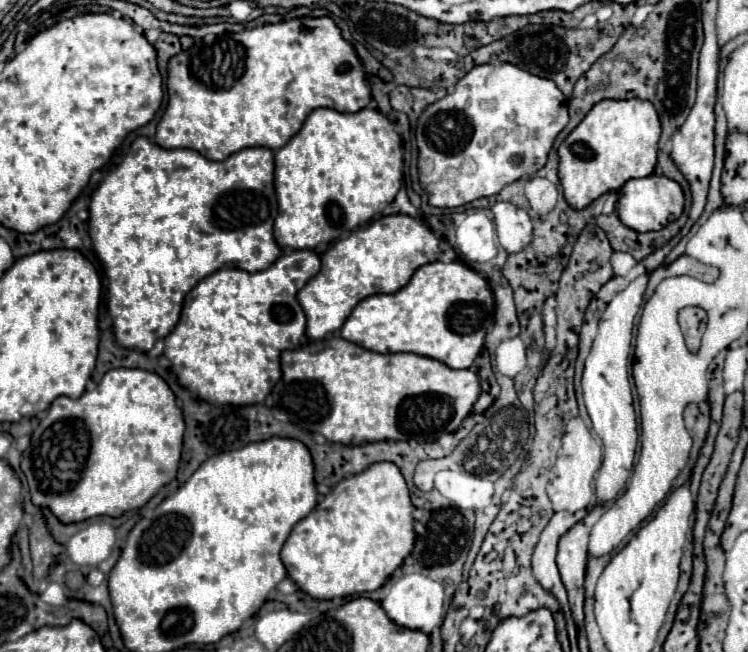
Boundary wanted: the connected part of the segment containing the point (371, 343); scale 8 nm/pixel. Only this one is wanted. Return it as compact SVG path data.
M430 262L394 294L364 298L344 322L344 340L380 354L412 352L444 362L450 368L470 368L484 348L484 336L494 320L494 300L488 280L466 264Z

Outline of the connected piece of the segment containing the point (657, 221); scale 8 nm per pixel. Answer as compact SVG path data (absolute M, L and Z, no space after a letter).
M650 174L646 178L636 178L628 180L620 190L618 190L618 202L616 202L616 212L624 224L636 232L650 232L650 230L660 230L668 226L670 222L678 220L684 210L684 192L678 182L666 178L666 176L656 176Z

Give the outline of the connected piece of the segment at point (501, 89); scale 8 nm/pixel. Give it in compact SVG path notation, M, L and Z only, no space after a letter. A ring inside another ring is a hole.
M492 62L492 64L482 64L482 66L474 66L456 86L454 90L450 90L442 100L430 104L420 120L418 120L418 128L416 128L416 144L418 144L418 172L420 172L420 184L422 188L428 192L428 202L432 206L438 208L456 208L456 206L464 206L468 202L474 202L478 198L484 196L492 196L498 194L506 184L516 182L520 178L532 178L544 164L548 158L548 152L552 150L554 138L558 136L558 132L568 124L568 108L566 108L566 100L564 94L556 88L556 84L548 78L538 78L514 64L508 62Z

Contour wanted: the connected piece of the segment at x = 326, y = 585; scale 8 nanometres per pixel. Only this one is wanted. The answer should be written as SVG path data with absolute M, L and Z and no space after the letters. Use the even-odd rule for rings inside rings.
M372 464L364 472L344 478L292 528L282 548L288 576L302 592L318 600L382 588L412 552L416 540L412 512L410 490L396 464Z

